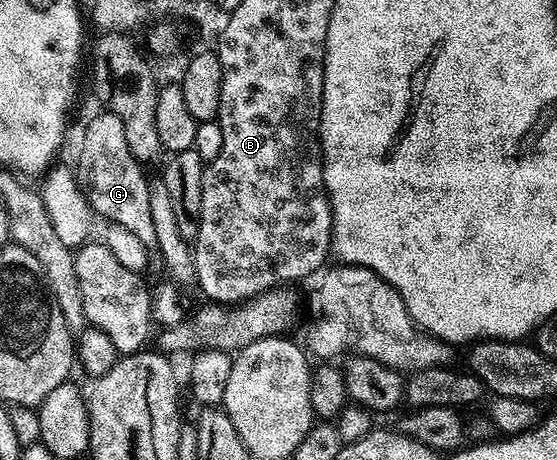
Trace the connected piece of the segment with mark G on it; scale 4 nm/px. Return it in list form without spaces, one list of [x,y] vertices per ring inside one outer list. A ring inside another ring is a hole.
[[[107,109],[101,110],[101,115],[94,116],[85,125],[84,136],[80,139],[80,156],[74,163],[74,170],[80,190],[97,216],[100,214],[104,221],[130,229],[144,247],[156,247],[147,193],[149,176],[144,175],[145,168],[130,153],[130,145],[126,145],[122,121],[118,121],[118,117],[111,115]]]

